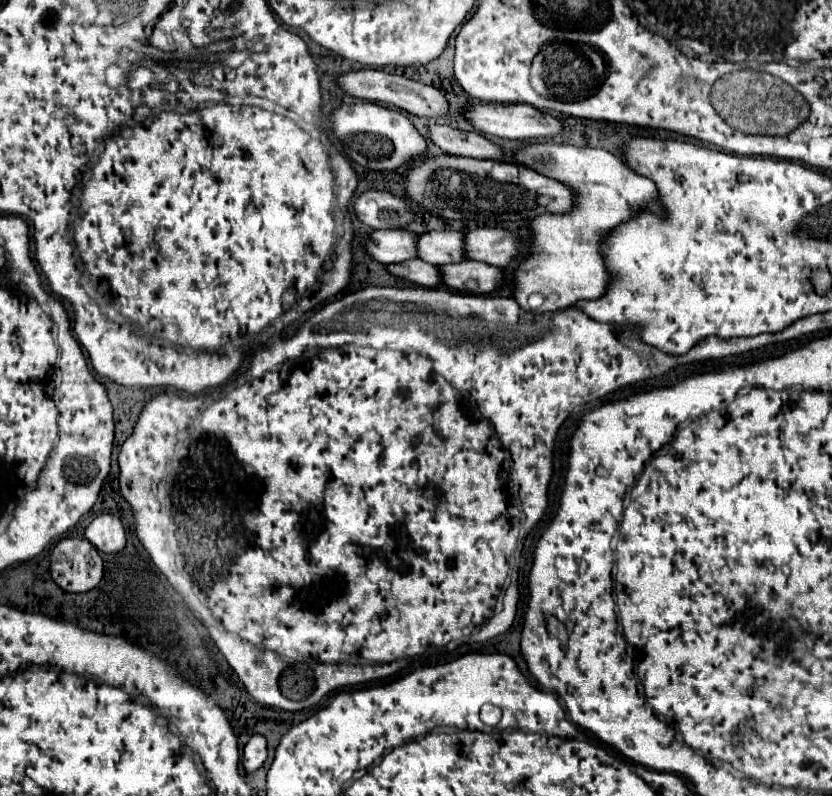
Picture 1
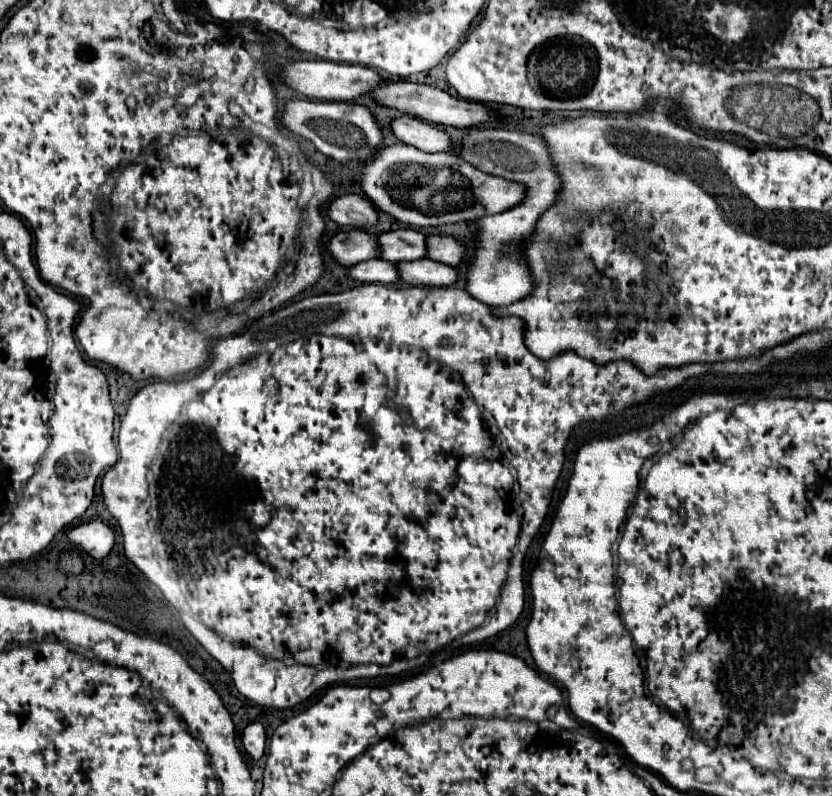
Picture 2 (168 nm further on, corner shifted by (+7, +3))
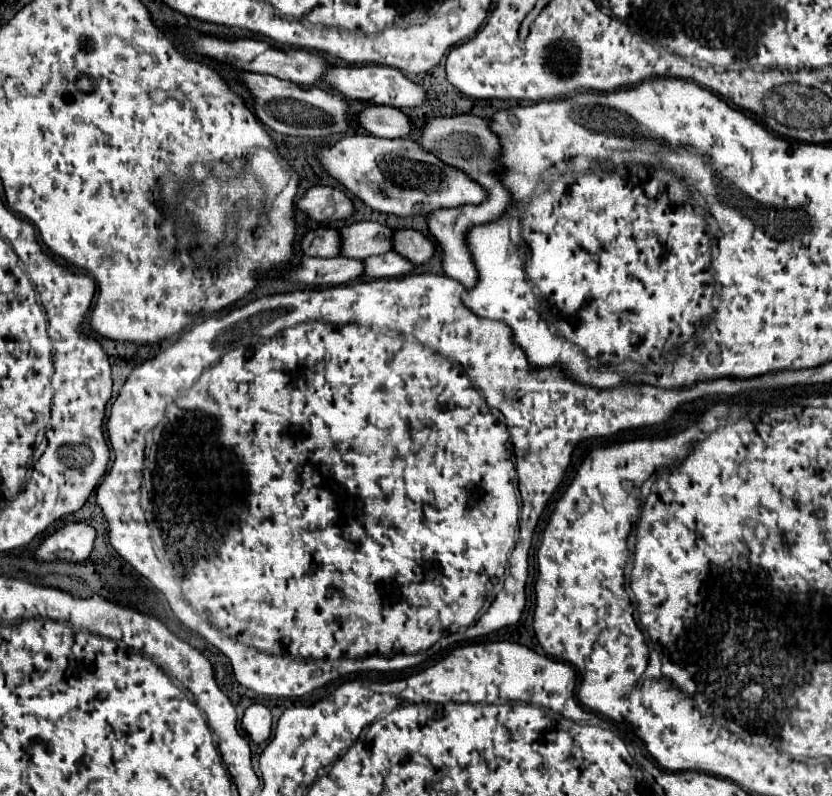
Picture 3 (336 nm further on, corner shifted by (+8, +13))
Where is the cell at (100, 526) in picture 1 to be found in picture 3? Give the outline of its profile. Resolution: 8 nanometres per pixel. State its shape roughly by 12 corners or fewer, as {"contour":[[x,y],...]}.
{"contour":[[69,523],[49,535],[35,561],[81,563],[95,529]]}

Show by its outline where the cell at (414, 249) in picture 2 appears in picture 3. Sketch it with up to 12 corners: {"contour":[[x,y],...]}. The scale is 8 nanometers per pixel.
{"contour":[[371,221],[339,229],[339,255],[363,261],[391,251],[393,229]]}

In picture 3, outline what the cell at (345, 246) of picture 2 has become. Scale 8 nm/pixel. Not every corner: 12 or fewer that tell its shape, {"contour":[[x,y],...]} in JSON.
{"contour":[[319,227],[303,235],[307,257],[337,257],[339,231]]}

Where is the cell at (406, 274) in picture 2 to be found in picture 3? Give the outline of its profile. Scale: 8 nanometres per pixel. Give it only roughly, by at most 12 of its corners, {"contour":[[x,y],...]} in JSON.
{"contour":[[389,251],[363,261],[363,277],[387,279],[413,271],[413,263]]}

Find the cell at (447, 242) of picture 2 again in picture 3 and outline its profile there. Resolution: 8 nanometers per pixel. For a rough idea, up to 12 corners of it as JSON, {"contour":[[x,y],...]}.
{"contour":[[415,229],[393,231],[393,247],[413,265],[435,255],[433,239]]}

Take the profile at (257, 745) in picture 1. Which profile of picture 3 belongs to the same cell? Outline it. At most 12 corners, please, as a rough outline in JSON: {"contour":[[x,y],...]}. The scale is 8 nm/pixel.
{"contour":[[265,705],[247,707],[241,727],[255,743],[271,735],[271,713]]}

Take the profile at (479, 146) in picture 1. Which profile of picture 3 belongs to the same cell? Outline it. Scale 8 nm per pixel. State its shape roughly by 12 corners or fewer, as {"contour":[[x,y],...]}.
{"contour":[[369,105],[355,123],[375,137],[407,137],[411,121],[395,107]]}

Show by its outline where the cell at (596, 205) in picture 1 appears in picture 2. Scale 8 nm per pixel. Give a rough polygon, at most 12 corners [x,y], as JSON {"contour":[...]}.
{"contour":[[472,129],[460,153],[522,181],[526,199],[478,221],[468,293],[528,297],[526,241],[562,191],[540,135]]}

